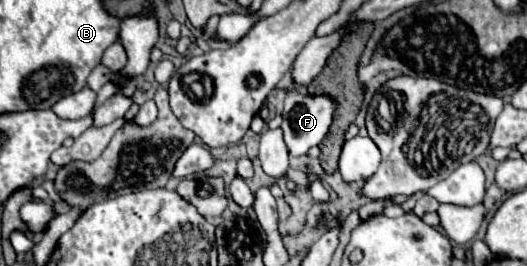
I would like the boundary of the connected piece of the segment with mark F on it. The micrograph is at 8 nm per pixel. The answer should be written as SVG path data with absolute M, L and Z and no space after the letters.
M294 90L284 100L282 134L290 156L304 156L328 134L336 104L328 96L308 96Z

